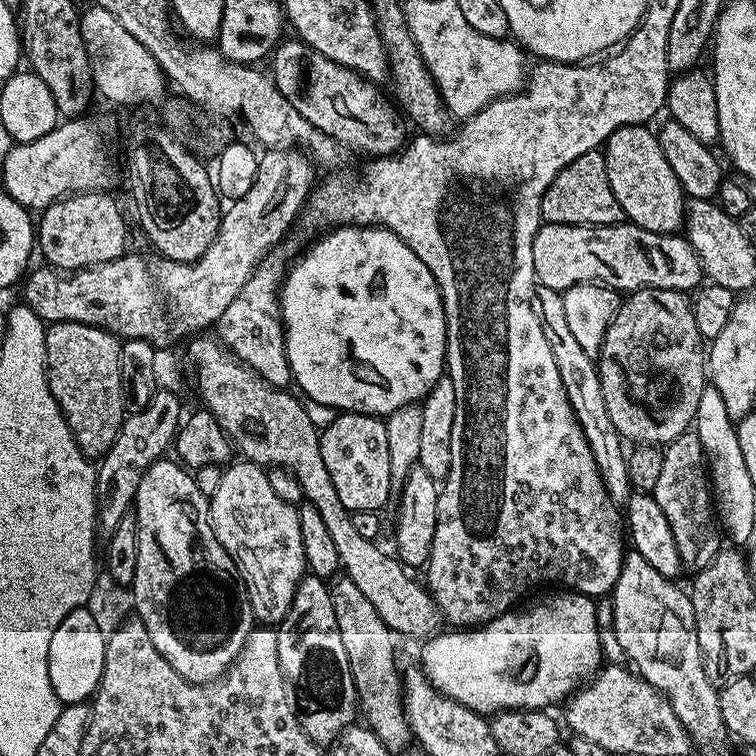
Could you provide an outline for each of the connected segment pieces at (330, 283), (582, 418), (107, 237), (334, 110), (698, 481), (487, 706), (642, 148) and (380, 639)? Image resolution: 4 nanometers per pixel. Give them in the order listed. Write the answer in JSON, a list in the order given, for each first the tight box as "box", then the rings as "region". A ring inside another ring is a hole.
[{"box":[278,226,446,418],"region":[[[336,226],[321,238],[317,244],[312,244],[300,260],[291,261],[278,293],[280,318],[284,325],[284,350],[290,364],[295,387],[300,387],[307,399],[324,403],[339,410],[341,413],[360,412],[364,416],[379,416],[386,418],[394,410],[407,404],[423,401],[428,391],[438,382],[438,378],[446,372],[446,320],[444,307],[440,298],[440,288],[434,282],[430,270],[426,270],[426,262],[410,250],[386,227],[383,226]]]},{"box":[532,287,633,506],"region":[[[537,287],[532,305],[538,318],[538,326],[542,326],[542,334],[546,334],[546,342],[550,342],[550,354],[554,354],[554,366],[558,366],[558,378],[562,378],[562,386],[566,390],[566,398],[570,402],[576,421],[584,432],[584,440],[600,468],[600,476],[604,480],[604,488],[608,491],[611,503],[620,506],[633,494],[633,486],[628,473],[628,458],[622,437],[617,432],[614,422],[610,422],[610,414],[606,414],[606,400],[602,394],[600,369],[597,361],[578,346],[570,325],[566,322],[566,306],[561,293],[549,288]]]},{"box":[38,190,128,272],"region":[[[104,190],[78,192],[55,200],[38,216],[38,252],[44,255],[43,263],[62,272],[78,268],[93,268],[95,264],[117,260],[125,255],[128,228],[116,200]]]},{"box":[270,39,406,158],"region":[[[281,39],[270,56],[270,79],[282,98],[286,98],[294,110],[298,110],[298,114],[310,122],[310,126],[322,130],[322,134],[345,149],[348,147],[356,152],[365,152],[368,158],[391,156],[399,152],[406,143],[404,128],[400,125],[401,117],[396,117],[391,106],[380,97],[376,89],[379,87],[358,73],[330,62],[300,39],[291,39]]]},{"box":[655,430,722,573],"region":[[[695,430],[683,432],[674,438],[663,449],[662,478],[658,478],[655,490],[658,506],[662,506],[662,514],[666,514],[666,522],[670,522],[670,530],[674,530],[674,543],[678,546],[681,565],[689,568],[689,573],[700,572],[710,566],[713,558],[719,554],[722,541],[722,528],[714,511],[714,493],[708,475],[708,461],[704,458],[702,442],[698,442]]]},{"box":[419,590,602,714],"region":[[[560,590],[557,592],[560,592],[557,596],[548,596],[545,600],[540,600],[537,604],[530,605],[529,608],[517,607],[515,610],[504,612],[486,625],[477,626],[471,630],[448,630],[452,632],[446,632],[442,636],[438,634],[432,639],[429,639],[427,643],[425,643],[429,644],[425,646],[424,653],[420,656],[421,661],[419,660],[429,682],[444,696],[448,696],[451,700],[456,700],[462,706],[466,706],[470,710],[481,714],[495,714],[497,712],[506,712],[514,708],[538,708],[548,710],[553,707],[551,704],[557,704],[557,706],[563,705],[568,697],[576,691],[577,687],[591,680],[601,667],[602,627],[596,620],[597,601],[593,599],[593,597],[583,596],[580,592],[573,592],[571,590]]]},{"box":[603,125,686,235],"region":[[[647,125],[620,127],[603,145],[606,174],[614,198],[622,207],[625,219],[651,233],[673,235],[682,227],[686,215],[686,197],[662,153],[657,133]]]},{"box":[330,574,414,754],"region":[[[340,574],[331,581],[330,602],[334,602],[334,618],[338,618],[342,647],[346,649],[346,658],[350,658],[359,711],[368,719],[365,720],[367,727],[388,747],[389,753],[396,754],[414,740],[408,713],[404,710],[402,672],[396,669],[397,637],[392,628],[378,618],[378,610],[374,610],[366,594],[362,594],[348,576]]]}]

